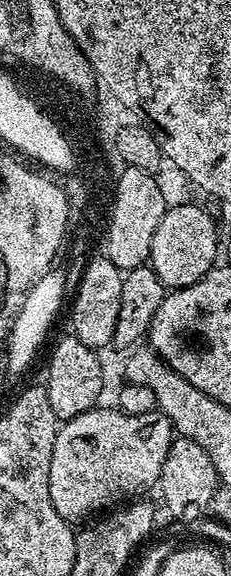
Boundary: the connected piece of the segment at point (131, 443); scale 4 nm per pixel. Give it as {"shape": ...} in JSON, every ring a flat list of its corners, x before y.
{"shape":[[116,408,100,409,67,419,57,429,50,464,51,502,69,524,153,489,159,483,174,437,172,422,159,411,130,416]]}

